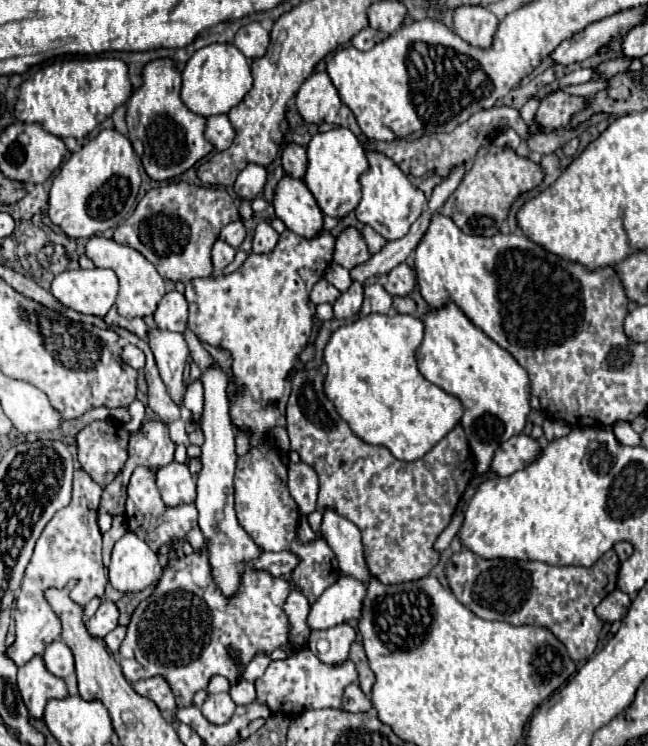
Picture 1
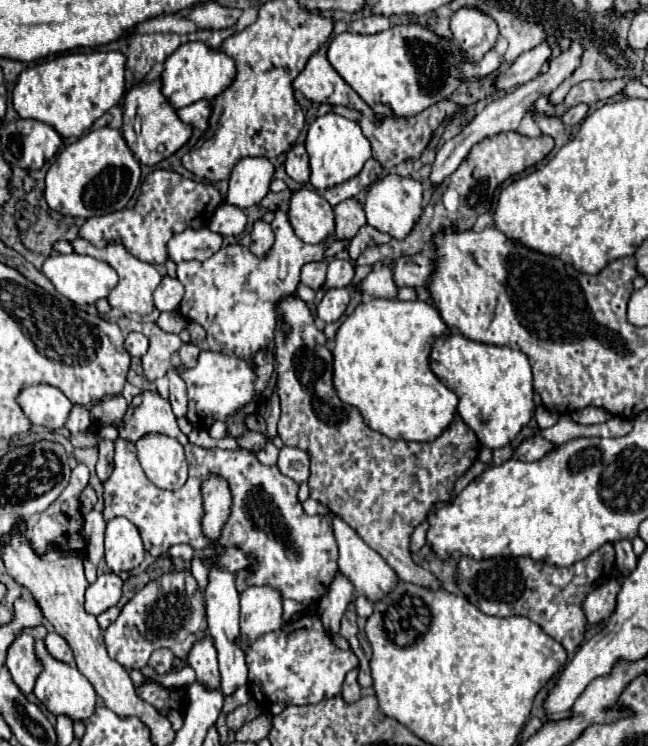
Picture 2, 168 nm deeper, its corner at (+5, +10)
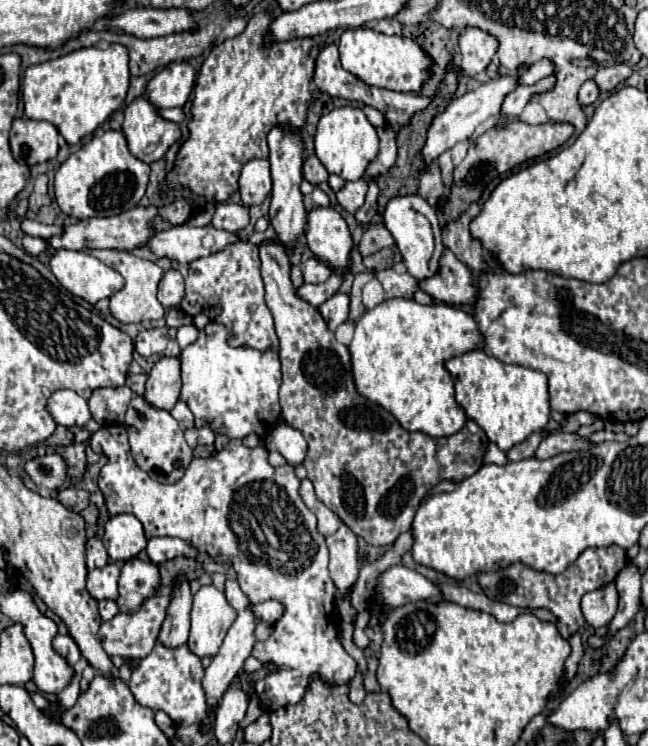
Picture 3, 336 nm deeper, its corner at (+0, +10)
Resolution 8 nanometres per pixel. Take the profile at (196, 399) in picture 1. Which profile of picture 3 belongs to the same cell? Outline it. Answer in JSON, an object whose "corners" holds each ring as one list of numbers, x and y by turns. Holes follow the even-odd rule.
{"corners":[[184,325,184,327,178,329,178,337,176,337,176,341,178,341,178,345,184,349,186,345,194,343,196,337,198,337,198,329,196,329,194,325]]}

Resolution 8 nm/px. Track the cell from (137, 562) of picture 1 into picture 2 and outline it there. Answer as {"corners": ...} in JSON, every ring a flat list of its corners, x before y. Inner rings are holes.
{"corners":[[115,517,107,523,105,531,105,561,113,573,135,569,145,559,141,535,137,527,125,519]]}

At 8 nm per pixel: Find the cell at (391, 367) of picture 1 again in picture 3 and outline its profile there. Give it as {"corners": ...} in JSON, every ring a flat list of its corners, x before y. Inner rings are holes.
{"corners":[[388,299,372,309,366,309,356,321,356,333,348,351,352,359,354,385,362,397,382,405,406,431,422,431,438,439,458,433,466,423,464,409,454,399,454,383,450,373,444,369,444,361,478,347,480,333,470,313,446,303,420,305,414,299]]}

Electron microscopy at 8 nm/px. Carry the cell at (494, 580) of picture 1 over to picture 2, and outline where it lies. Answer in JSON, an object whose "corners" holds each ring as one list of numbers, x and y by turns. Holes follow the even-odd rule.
{"corners":[[605,543,589,557,573,563,571,567,553,567,529,557,509,557,509,559,483,559,475,561,463,557,457,565,459,589,467,599,477,605,485,615,511,617,525,615,537,623,545,633,559,641,567,653,573,653,585,635,585,613,581,609,583,599,597,587,613,577,615,551,611,543]]}

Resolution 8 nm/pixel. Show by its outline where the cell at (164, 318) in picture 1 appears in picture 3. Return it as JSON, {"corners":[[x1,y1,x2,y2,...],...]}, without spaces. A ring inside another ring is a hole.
{"corners":[[170,269,168,273,164,273,162,281,160,281,160,287,158,287,158,301,166,307,166,309,172,309,176,307,182,299,184,299,184,277,180,275,180,271,176,269]]}

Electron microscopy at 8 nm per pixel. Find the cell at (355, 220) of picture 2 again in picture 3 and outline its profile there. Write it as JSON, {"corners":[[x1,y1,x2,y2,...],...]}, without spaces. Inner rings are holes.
{"corners":[[358,179,358,181,346,183,346,185,336,193,336,199,338,199,338,203,342,205,344,211,356,213,356,211,364,205,366,189,368,189,368,183,362,181,362,179]]}

